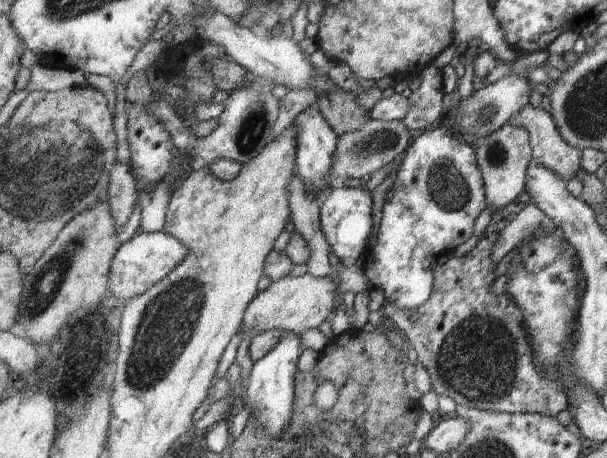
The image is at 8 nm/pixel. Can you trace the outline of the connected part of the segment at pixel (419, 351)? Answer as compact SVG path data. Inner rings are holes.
M490 234L477 240L471 251L461 257L449 257L442 264L436 264L429 272L432 278L432 291L429 299L417 309L397 309L389 303L381 306L385 317L389 317L395 327L403 333L409 344L413 361L419 361L430 379L430 389L443 397L449 397L453 403L476 410L488 412L538 413L555 416L567 409L565 393L555 379L549 379L539 373L533 365L531 347L527 335L521 327L521 313L507 295L493 295L491 283L496 265L491 263L491 249L497 234Z

